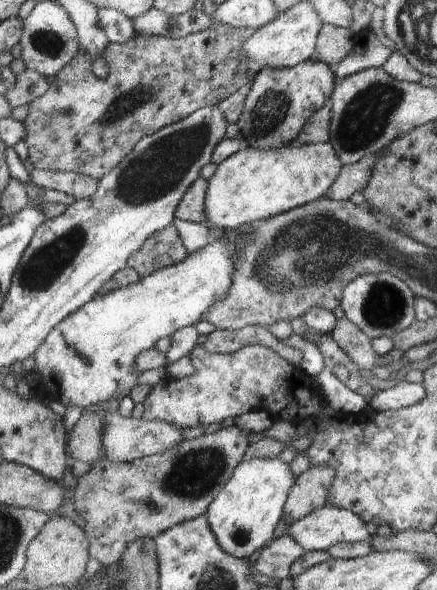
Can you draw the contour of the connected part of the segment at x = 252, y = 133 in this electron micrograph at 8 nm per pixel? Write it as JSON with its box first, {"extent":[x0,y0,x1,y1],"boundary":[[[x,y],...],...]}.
{"extent":[237,60,339,151],"boundary":[[[308,60],[294,68],[263,68],[237,123],[242,139],[250,143],[250,148],[263,151],[297,144],[308,122],[335,94],[339,80],[332,66],[322,61]]]}

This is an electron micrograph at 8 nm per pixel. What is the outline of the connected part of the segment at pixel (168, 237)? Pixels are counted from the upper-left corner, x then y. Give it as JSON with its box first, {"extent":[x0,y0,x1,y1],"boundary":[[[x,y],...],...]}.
{"extent":[128,224,190,277],"boundary":[[[173,224],[163,232],[148,238],[148,243],[136,252],[128,266],[148,277],[164,268],[176,266],[188,259],[190,252],[182,239],[180,230]]]}

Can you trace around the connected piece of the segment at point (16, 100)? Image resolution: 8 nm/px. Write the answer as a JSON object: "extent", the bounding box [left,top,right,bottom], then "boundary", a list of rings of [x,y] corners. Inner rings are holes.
{"extent":[5,69,52,108],"boundary":[[[31,69],[17,78],[16,88],[12,88],[5,96],[14,108],[25,105],[31,106],[36,100],[48,94],[52,88],[48,76]]]}

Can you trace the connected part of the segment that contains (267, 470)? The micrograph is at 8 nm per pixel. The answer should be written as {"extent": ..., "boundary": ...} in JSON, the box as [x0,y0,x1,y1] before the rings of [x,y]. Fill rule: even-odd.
{"extent":[208,458,298,560],"boundary":[[[254,458],[254,460],[244,460],[232,480],[228,482],[226,488],[208,510],[208,521],[212,526],[212,530],[216,534],[216,538],[220,542],[220,546],[224,548],[225,552],[236,556],[243,560],[249,560],[258,552],[268,547],[268,542],[272,542],[276,538],[276,526],[282,522],[285,516],[287,505],[292,494],[292,490],[298,484],[298,476],[292,470],[292,463],[287,464],[280,458]]]}

